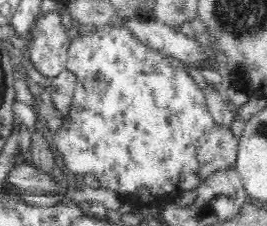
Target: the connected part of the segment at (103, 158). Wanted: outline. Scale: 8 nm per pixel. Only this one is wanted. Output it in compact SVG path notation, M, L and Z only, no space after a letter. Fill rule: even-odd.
M107 26L98 28L94 33L75 37L70 44L68 53L69 56L66 66L69 67L71 71L77 73L78 83L72 96L72 104L66 128L64 128L64 126L61 128L54 136L54 141L55 144L57 144L58 151L62 155L63 163L75 175L81 178L84 174L90 173L100 181L101 187L113 190L117 194L137 196L142 203L145 203L150 199L159 202L159 200L163 200L167 194L175 194L175 196L177 196L182 191L192 190L209 172L213 172L213 170L217 170L217 168L230 168L231 166L235 166L237 139L232 135L230 129L223 129L213 122L206 107L204 91L195 85L190 74L184 69L183 62L168 55L163 56L157 51L141 45L141 43L139 43L135 37L129 35L125 29L111 29L111 27Z

